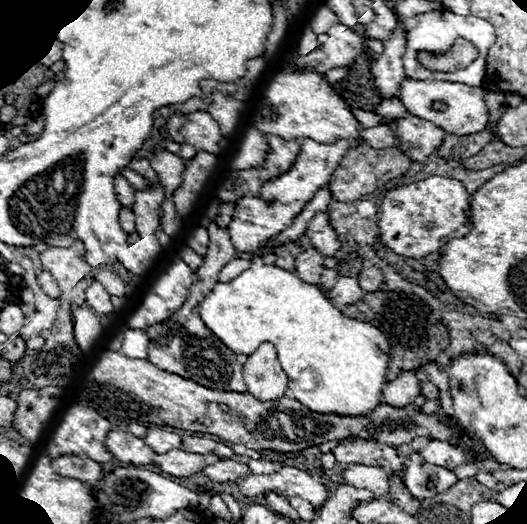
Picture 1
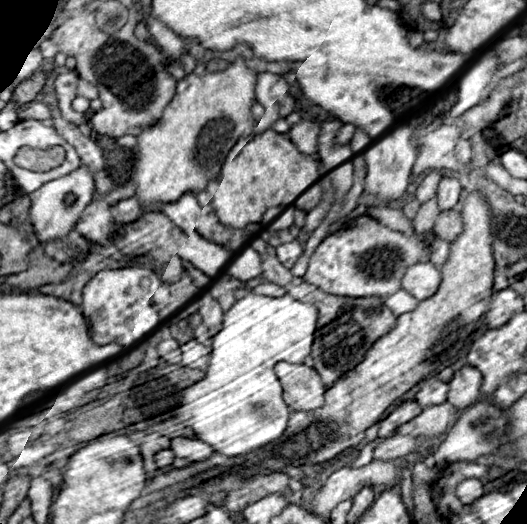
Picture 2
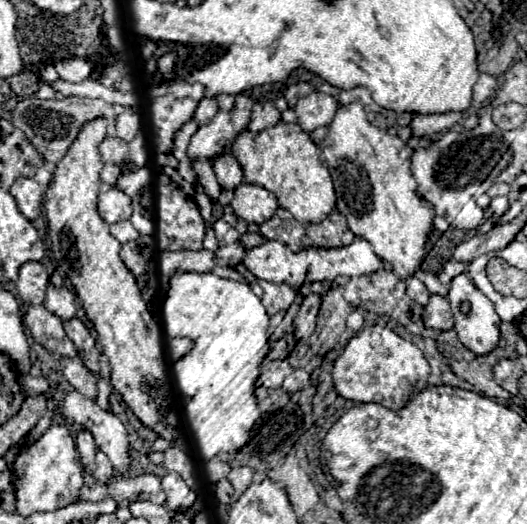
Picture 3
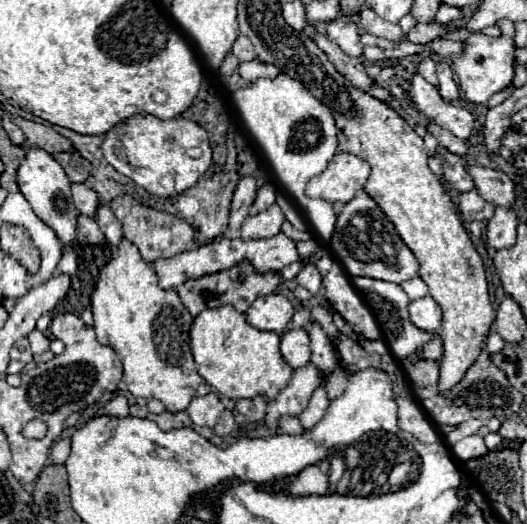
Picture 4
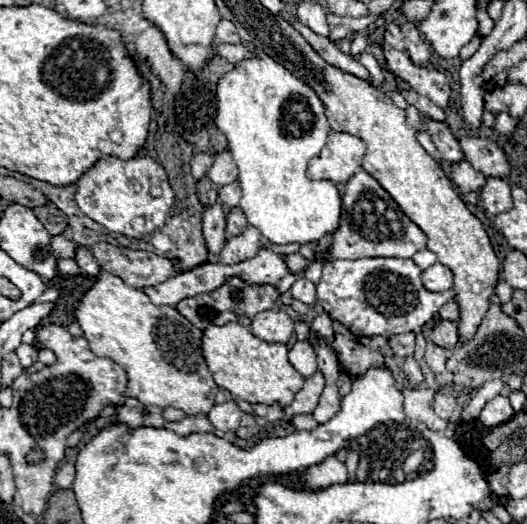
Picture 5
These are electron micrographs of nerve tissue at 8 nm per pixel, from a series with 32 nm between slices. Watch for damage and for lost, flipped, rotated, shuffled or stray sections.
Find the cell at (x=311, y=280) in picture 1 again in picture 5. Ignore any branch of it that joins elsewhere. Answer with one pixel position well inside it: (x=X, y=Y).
(x=236, y=220)

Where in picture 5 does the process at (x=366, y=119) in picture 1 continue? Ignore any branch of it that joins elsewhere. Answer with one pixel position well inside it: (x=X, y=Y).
(x=66, y=265)

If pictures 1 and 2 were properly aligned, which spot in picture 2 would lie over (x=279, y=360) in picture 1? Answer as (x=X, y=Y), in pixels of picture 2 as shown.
(x=279, y=382)

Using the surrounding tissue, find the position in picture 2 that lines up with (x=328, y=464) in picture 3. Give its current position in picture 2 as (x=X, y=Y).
(x=83, y=400)

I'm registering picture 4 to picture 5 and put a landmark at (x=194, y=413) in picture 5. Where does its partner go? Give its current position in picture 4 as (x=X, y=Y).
(x=175, y=406)

